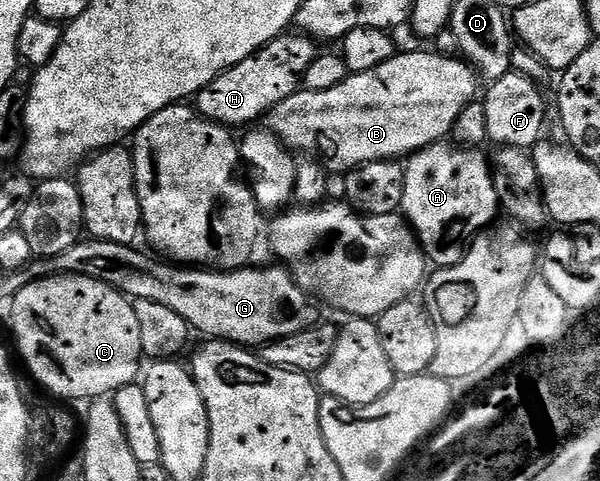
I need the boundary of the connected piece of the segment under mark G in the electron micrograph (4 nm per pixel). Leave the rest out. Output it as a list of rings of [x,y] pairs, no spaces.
[[[84,238],[62,254],[33,263],[30,272],[36,278],[49,274],[94,278],[133,301],[145,299],[174,310],[188,323],[193,333],[201,332],[204,338],[235,342],[240,346],[263,346],[305,332],[317,323],[313,301],[303,288],[296,285],[291,272],[283,266],[205,270],[199,266],[177,266],[172,262],[159,264],[143,256],[138,249],[131,244]]]

